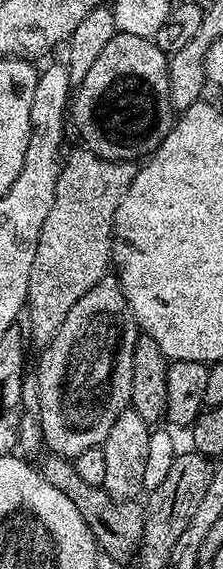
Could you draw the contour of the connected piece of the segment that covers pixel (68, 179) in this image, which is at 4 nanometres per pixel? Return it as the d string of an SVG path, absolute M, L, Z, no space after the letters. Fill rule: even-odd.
M77 149L65 156L64 162L58 173L56 181L56 189L54 190L54 200L52 201L52 209L48 209L48 217L44 217L44 225L40 229L40 241L36 245L36 261L32 261L32 273L30 274L30 298L28 300L28 315L30 311L30 331L28 327L28 335L32 340L34 338L35 348L41 349L47 347L52 341L52 337L56 337L56 333L60 329L60 325L64 325L64 317L68 317L72 305L76 305L76 301L80 301L80 297L84 297L84 293L88 293L88 289L92 289L97 283L107 278L108 272L112 267L112 252L114 249L114 218L116 217L116 209L120 205L120 201L124 197L124 193L132 185L134 180L134 172L136 170L133 162L117 163L116 161L108 161L104 157L100 157L96 153L85 149Z

